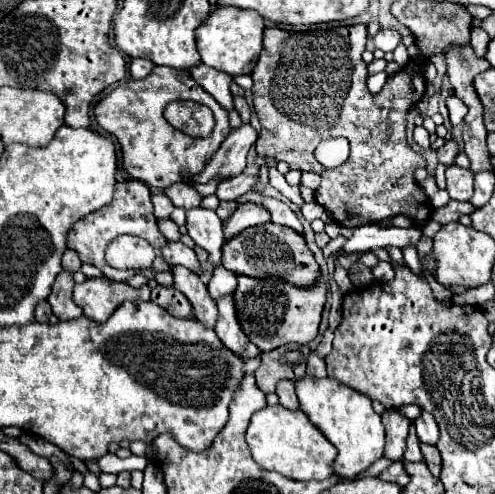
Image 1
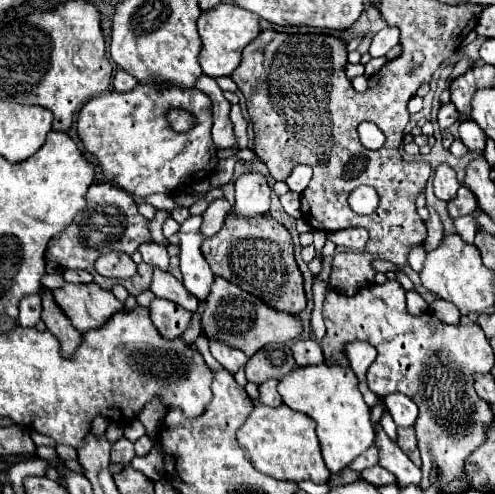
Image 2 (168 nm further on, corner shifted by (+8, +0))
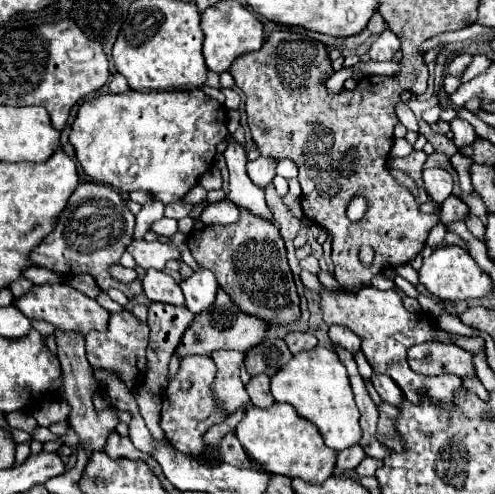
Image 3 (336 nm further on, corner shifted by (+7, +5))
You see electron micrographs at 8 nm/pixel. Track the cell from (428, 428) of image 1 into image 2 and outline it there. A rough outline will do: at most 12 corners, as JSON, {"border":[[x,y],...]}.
{"border":[[404,394],[384,398],[400,428],[414,428],[418,406]]}

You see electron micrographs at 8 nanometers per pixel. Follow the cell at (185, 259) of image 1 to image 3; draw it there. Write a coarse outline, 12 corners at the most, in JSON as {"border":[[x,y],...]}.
{"border":[[133,241],[127,251],[143,269],[165,269],[181,251],[173,243]]}

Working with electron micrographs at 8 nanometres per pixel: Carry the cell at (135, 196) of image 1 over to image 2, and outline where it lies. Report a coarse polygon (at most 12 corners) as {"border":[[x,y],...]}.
{"border":[[104,182],[52,242],[46,260],[94,270],[100,254],[152,242],[134,198]]}

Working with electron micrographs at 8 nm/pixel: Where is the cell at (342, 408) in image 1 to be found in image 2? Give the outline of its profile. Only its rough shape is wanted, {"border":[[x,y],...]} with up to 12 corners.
{"border":[[294,368],[286,406],[316,422],[324,462],[344,470],[374,444],[350,368]]}

